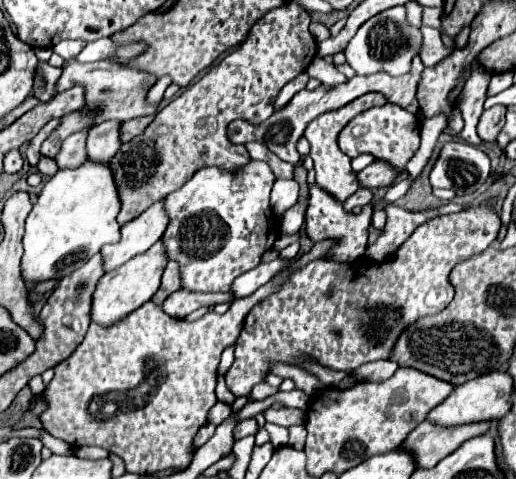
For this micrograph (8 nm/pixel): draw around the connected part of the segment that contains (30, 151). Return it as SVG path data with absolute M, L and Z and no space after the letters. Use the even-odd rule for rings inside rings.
M50 120L46 126L42 126L40 128L40 132L28 142L28 146L26 146L26 160L30 162L30 166L36 166L36 162L38 162L38 158L40 158L40 142L44 140L44 136L48 136L48 130L52 130L52 128L56 128L58 124L56 124L56 120Z

